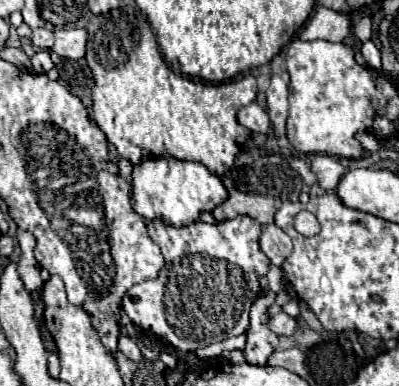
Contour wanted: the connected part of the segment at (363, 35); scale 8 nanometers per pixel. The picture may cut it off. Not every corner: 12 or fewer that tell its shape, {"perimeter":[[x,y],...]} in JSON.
{"perimeter":[[372,18],[356,24],[354,34],[362,42],[372,36]]}

